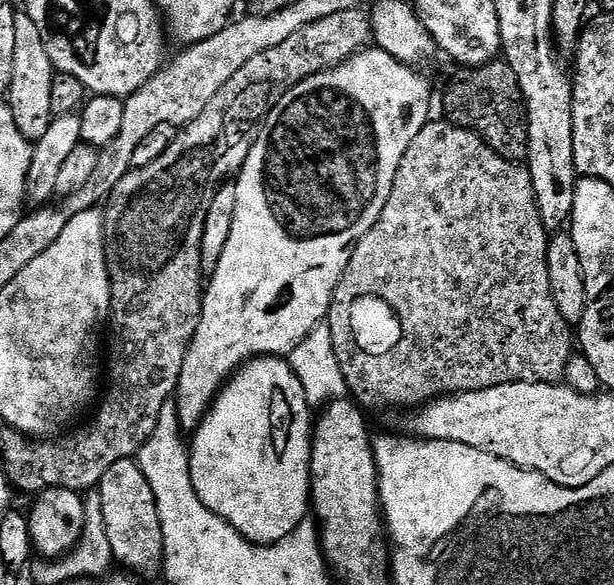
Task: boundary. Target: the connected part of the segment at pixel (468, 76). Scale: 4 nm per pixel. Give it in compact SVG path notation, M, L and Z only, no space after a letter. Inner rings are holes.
M495 60L480 67L465 67L452 80L452 96L446 96L442 104L447 119L481 135L502 158L522 162L528 156L529 133L532 118L528 115L528 102L520 88L520 82L507 61Z

